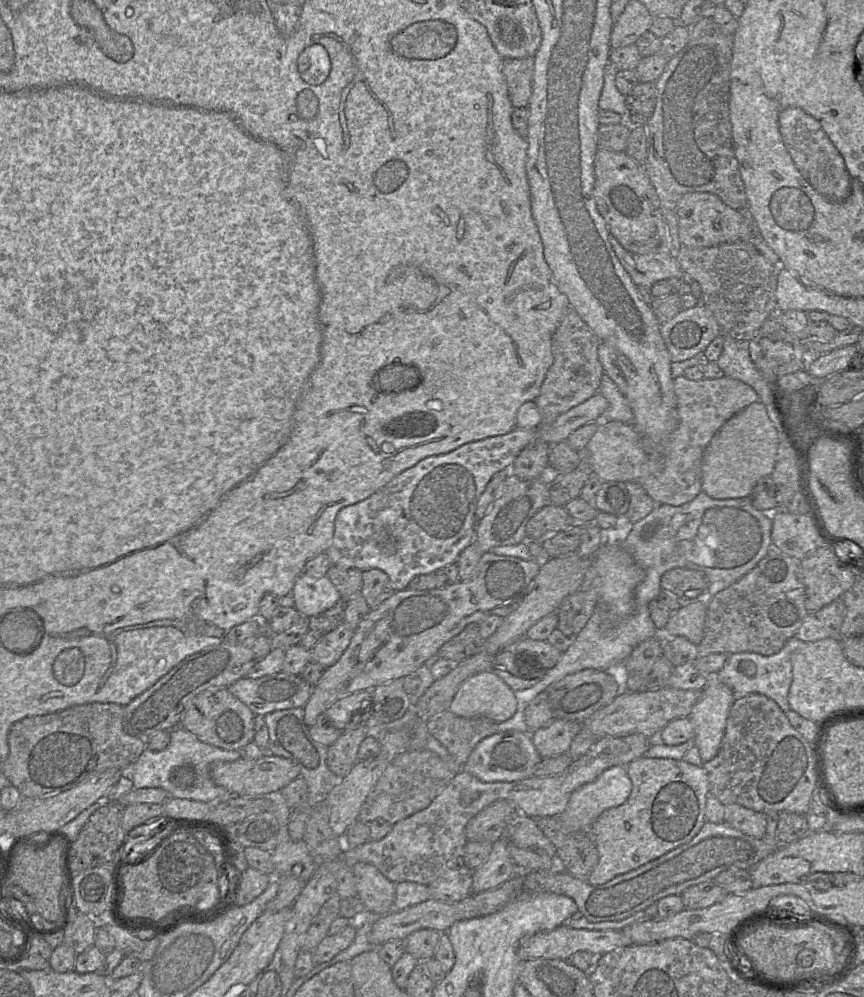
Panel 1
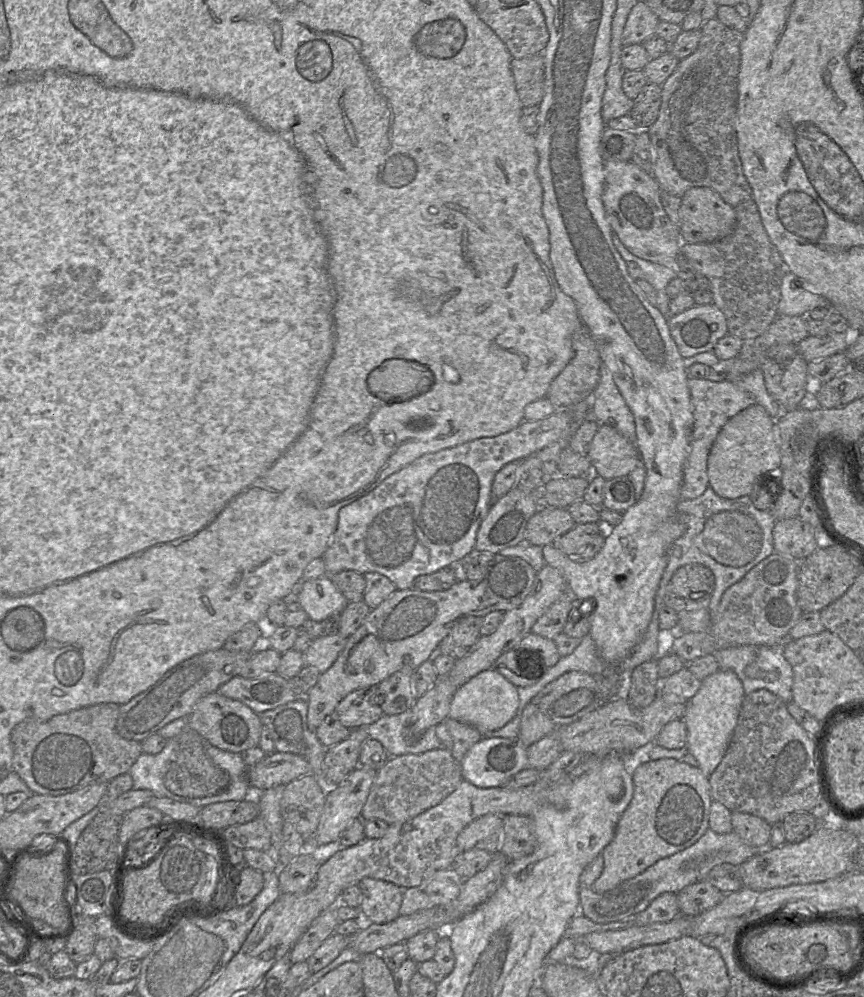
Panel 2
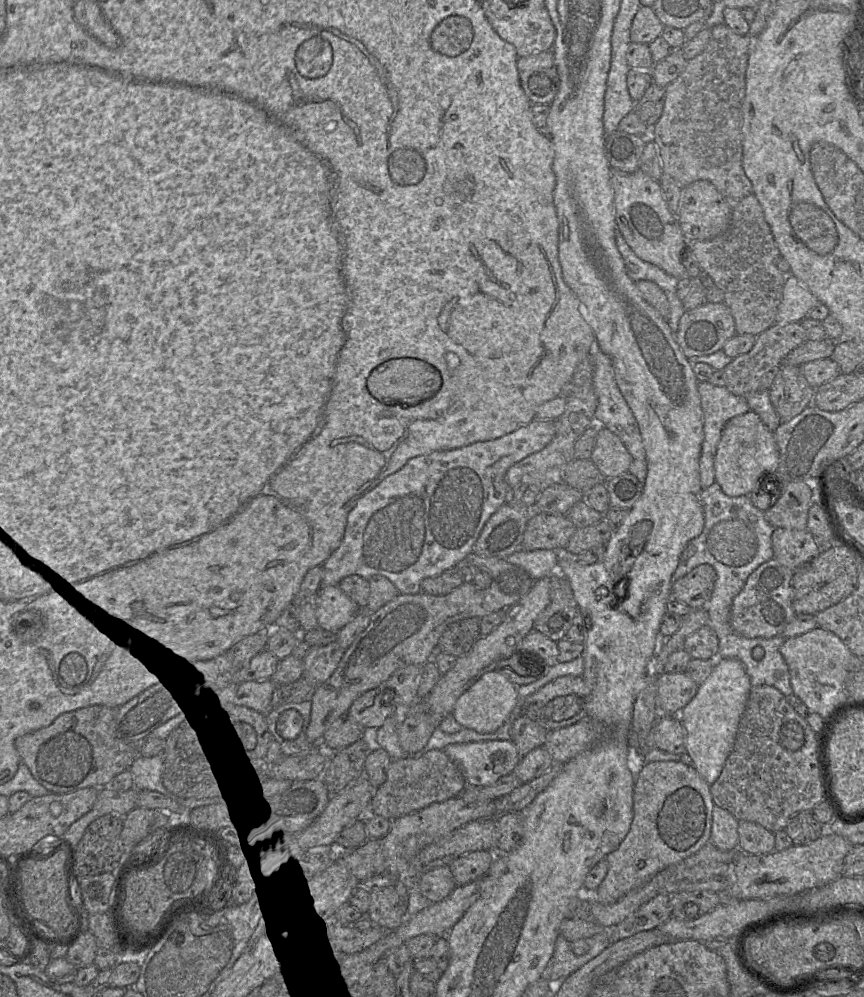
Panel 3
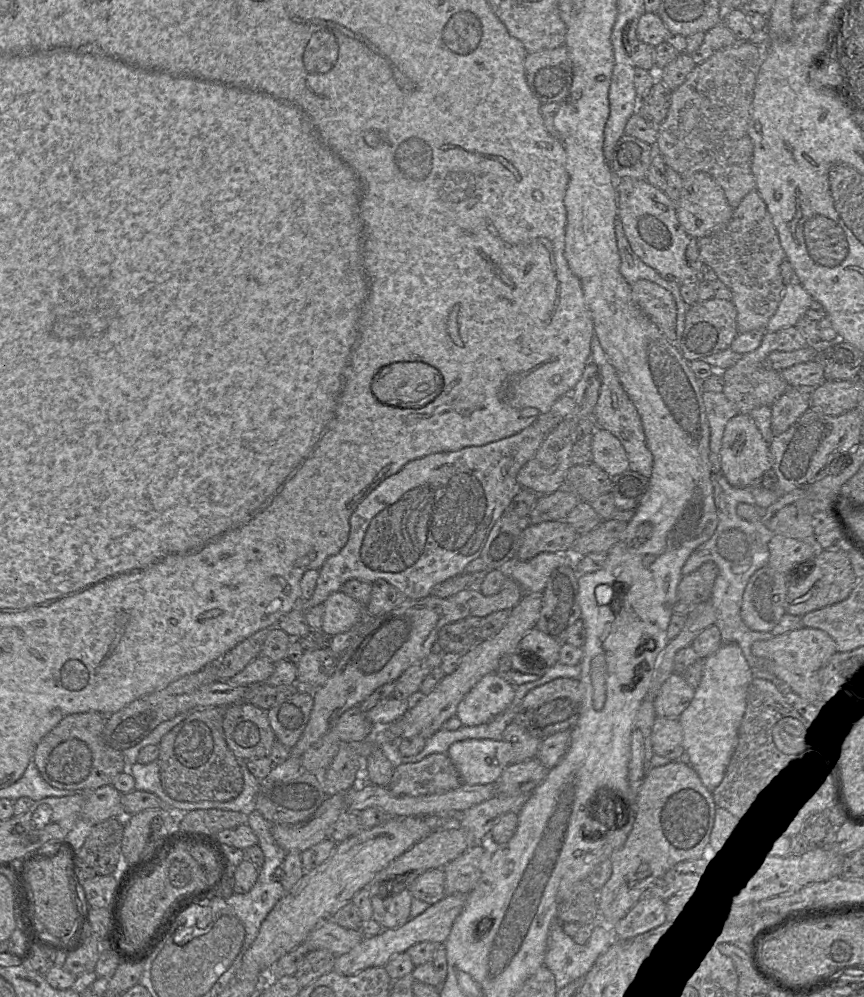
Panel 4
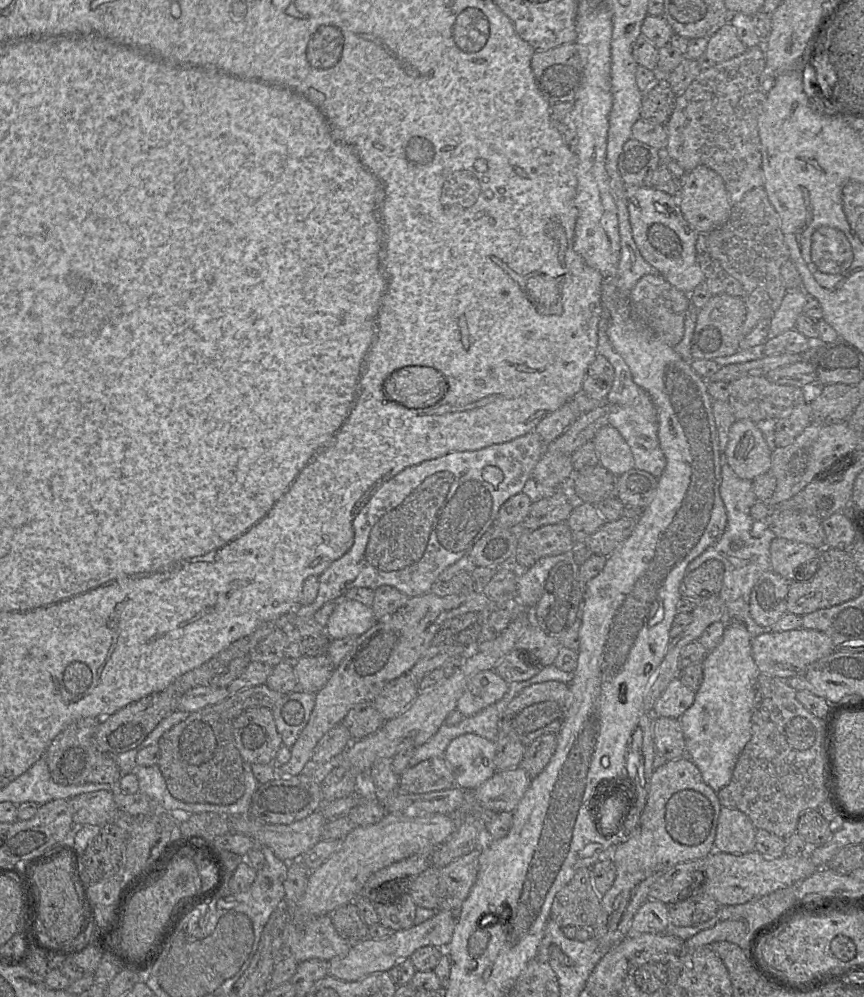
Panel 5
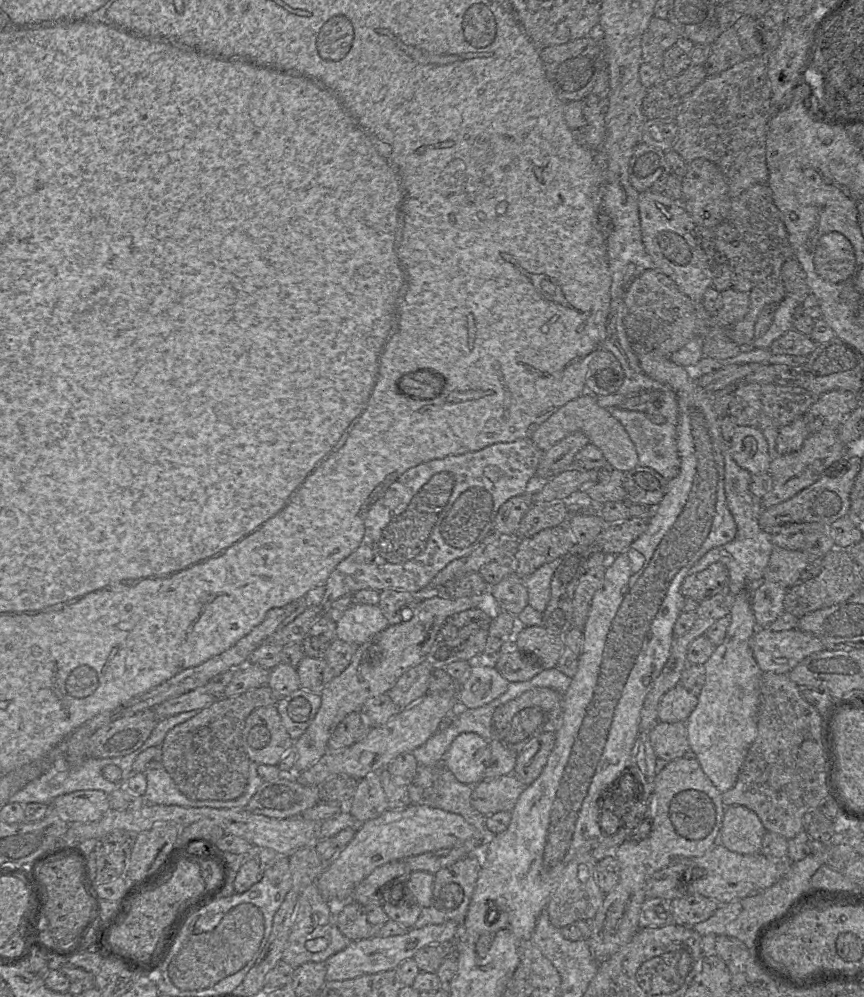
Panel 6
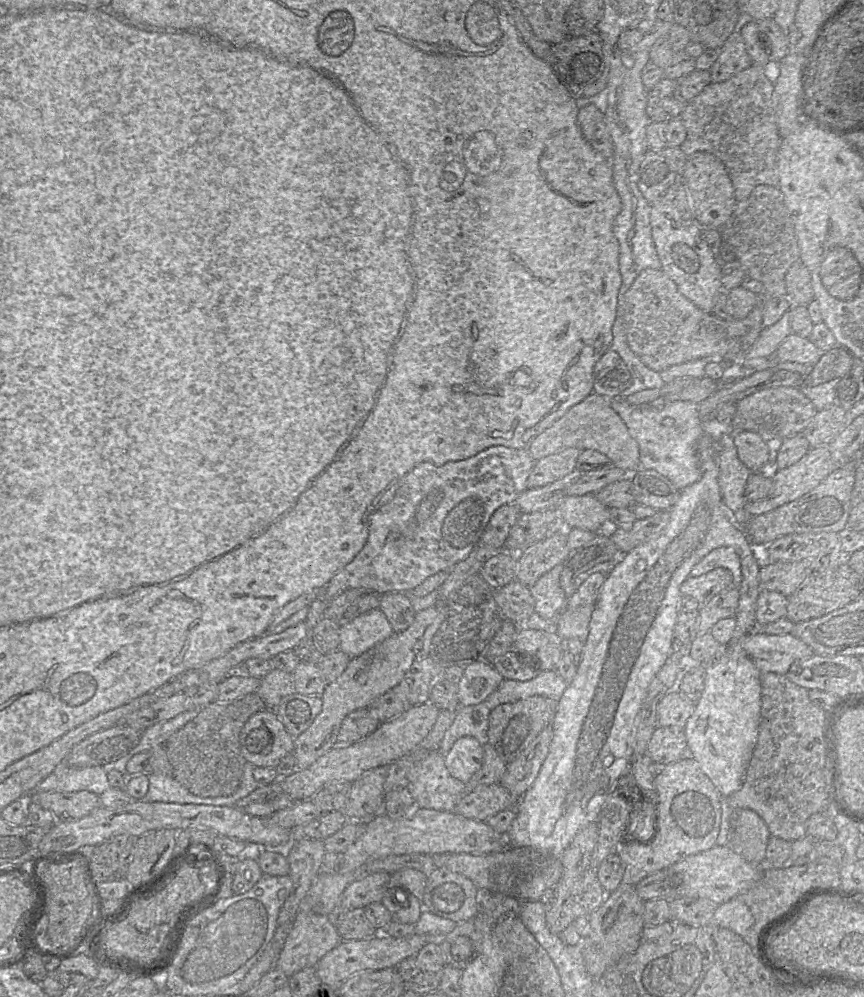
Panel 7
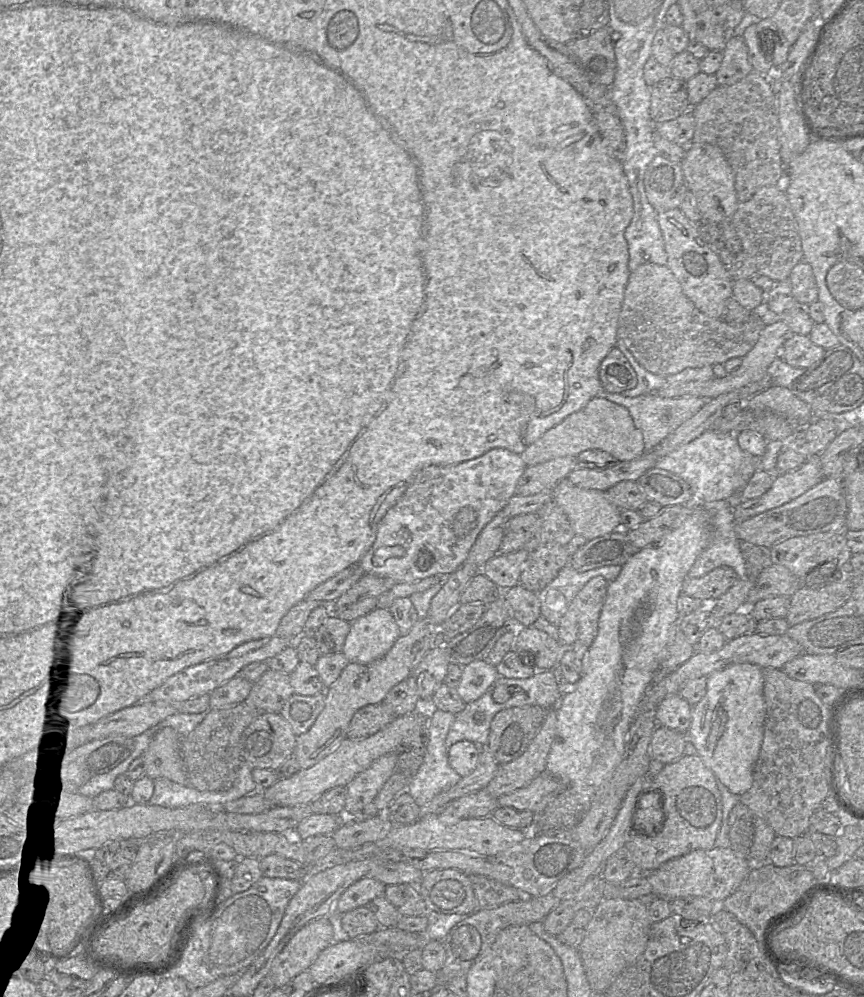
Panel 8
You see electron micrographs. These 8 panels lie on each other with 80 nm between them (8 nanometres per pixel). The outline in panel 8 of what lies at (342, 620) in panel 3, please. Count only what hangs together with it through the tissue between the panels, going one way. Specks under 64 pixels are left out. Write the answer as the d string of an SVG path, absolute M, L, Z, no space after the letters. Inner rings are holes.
M375 608L350 623L342 653L349 662L368 664L383 657L400 637L388 609Z

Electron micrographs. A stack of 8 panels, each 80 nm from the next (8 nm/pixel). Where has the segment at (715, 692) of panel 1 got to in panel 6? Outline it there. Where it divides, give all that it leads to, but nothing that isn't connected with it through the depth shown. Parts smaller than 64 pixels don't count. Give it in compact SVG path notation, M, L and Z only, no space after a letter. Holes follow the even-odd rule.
M748 590L733 596L729 617L724 641L715 647L704 664L705 684L697 696L697 706L685 722L690 749L721 793L735 785L748 750L757 737L762 674L750 647L750 639L758 626Z

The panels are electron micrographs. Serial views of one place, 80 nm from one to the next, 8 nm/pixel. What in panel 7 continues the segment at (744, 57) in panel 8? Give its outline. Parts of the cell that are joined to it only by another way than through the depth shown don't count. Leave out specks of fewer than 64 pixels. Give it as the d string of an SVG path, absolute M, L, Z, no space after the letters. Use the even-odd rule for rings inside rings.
M734 31L719 49L719 56L709 72L712 82L719 83L751 65L752 61L746 51L743 38L739 32Z

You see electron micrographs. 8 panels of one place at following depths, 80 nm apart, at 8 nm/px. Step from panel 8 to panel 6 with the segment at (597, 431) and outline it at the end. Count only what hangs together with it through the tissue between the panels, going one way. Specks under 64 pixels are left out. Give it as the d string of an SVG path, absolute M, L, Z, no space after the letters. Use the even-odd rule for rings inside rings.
M589 393L581 395L555 411L530 438L539 450L546 452L560 440L577 431L586 435L589 442L602 451L607 468L627 473L638 466L635 445L623 425L612 416L609 409L599 406L596 397Z

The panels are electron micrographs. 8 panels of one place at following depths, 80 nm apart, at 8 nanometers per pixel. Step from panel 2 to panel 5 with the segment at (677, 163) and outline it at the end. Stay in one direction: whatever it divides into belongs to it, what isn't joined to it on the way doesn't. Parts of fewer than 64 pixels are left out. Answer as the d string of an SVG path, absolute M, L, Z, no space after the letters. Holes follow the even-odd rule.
M763 44L747 48L738 56L702 69L686 91L676 98L673 114L665 124L667 146L665 150L658 150L662 160L673 159L686 172L697 166L712 169L722 177L731 205L736 205L749 191L764 185L758 120L768 90L769 78Z

